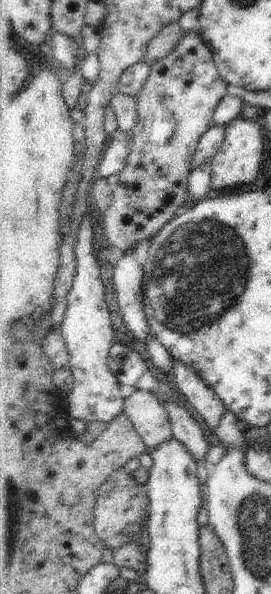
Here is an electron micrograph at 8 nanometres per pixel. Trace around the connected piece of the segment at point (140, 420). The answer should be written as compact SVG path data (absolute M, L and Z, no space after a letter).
M137 390L127 399L125 413L133 419L136 429L154 450L176 436L168 408L160 396L151 391Z

